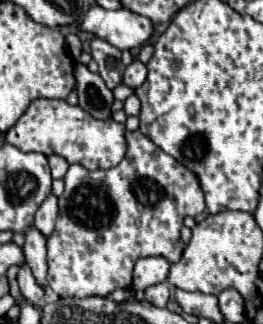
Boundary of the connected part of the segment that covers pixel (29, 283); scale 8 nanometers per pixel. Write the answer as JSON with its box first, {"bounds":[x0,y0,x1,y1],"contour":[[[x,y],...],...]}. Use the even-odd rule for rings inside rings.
{"bounds":[17,265,45,305],"contour":[[[21,265],[19,273],[17,273],[17,285],[19,285],[21,297],[23,297],[27,303],[31,303],[31,305],[37,305],[37,303],[43,299],[43,295],[45,295],[43,287],[39,287],[39,285],[35,283],[35,277],[31,275],[29,265]]]}

